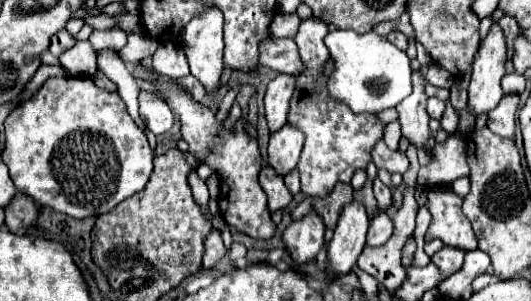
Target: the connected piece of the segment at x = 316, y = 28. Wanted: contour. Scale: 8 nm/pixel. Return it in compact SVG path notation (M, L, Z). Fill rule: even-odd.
M305 19L299 25L295 43L299 47L301 61L305 69L295 75L297 87L289 101L287 123L295 125L305 135L305 145L299 159L301 191L311 197L325 197L333 191L335 183L349 183L357 169L365 169L371 161L371 149L377 139L383 137L385 125L377 115L355 115L345 107L345 103L333 103L329 91L325 91L323 65L329 59L329 49L325 45L325 35L329 33L327 25L321 19Z

